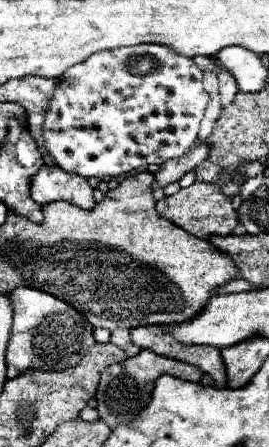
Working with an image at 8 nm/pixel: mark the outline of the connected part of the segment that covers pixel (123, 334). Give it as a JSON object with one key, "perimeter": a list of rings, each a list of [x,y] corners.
{"perimeter":[[[115,328],[111,332],[111,342],[117,344],[119,348],[123,348],[127,352],[127,356],[135,356],[141,352],[141,348],[131,342],[131,330],[129,328]]]}

